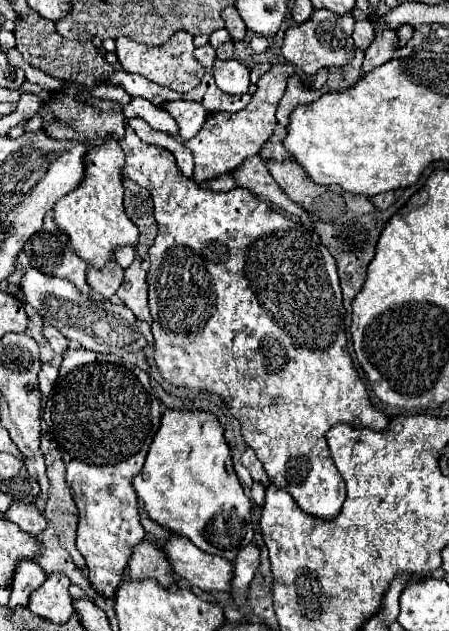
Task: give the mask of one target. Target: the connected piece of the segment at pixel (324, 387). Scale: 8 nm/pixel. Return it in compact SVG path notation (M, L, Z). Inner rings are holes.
M127 127L125 137L119 139L119 145L125 151L123 175L151 191L153 203L155 203L155 219L159 225L155 243L149 249L151 269L147 273L149 307L151 307L151 315L153 315L151 329L153 329L153 339L155 339L153 359L155 359L159 373L163 375L163 379L169 385L185 387L195 393L219 395L225 401L225 405L229 407L231 415L241 423L243 439L249 447L255 449L259 461L263 463L263 467L267 471L269 481L273 485L285 489L305 513L309 513L317 519L323 519L323 521L333 521L339 515L341 505L345 501L345 483L343 483L337 467L333 467L331 457L329 457L331 453L329 453L327 439L325 439L329 427L345 423L351 427L369 427L373 431L383 431L389 425L389 417L385 413L373 409L373 405L367 397L365 385L359 379L359 373L353 367L353 361L351 361L351 355L347 349L347 337L345 337L345 325L343 325L345 309L341 303L341 287L339 287L339 277L337 277L337 269L335 269L335 259L331 257L331 253L327 251L327 247L321 243L319 235L313 229L309 229L293 219L287 219L279 211L273 211L267 203L259 201L249 189L235 187L225 193L213 193L209 189L201 189L193 179L185 179L185 175L181 175L171 153L167 153L165 149L155 147L155 145L143 145L143 141L135 135L135 131L131 127Z

